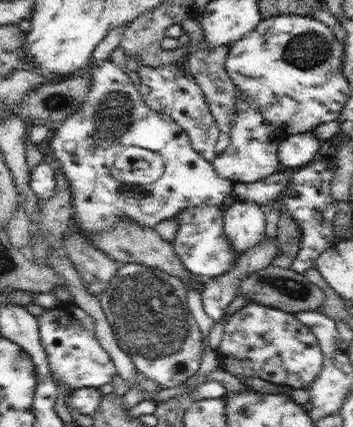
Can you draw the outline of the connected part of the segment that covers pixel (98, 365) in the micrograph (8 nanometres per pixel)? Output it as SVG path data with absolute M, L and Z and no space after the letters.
M71 302L61 303L55 308L44 309L37 317L40 343L48 356L48 363L56 385L66 384L75 390L80 387L102 387L110 383L115 371L114 362L109 353L96 338L94 318Z

